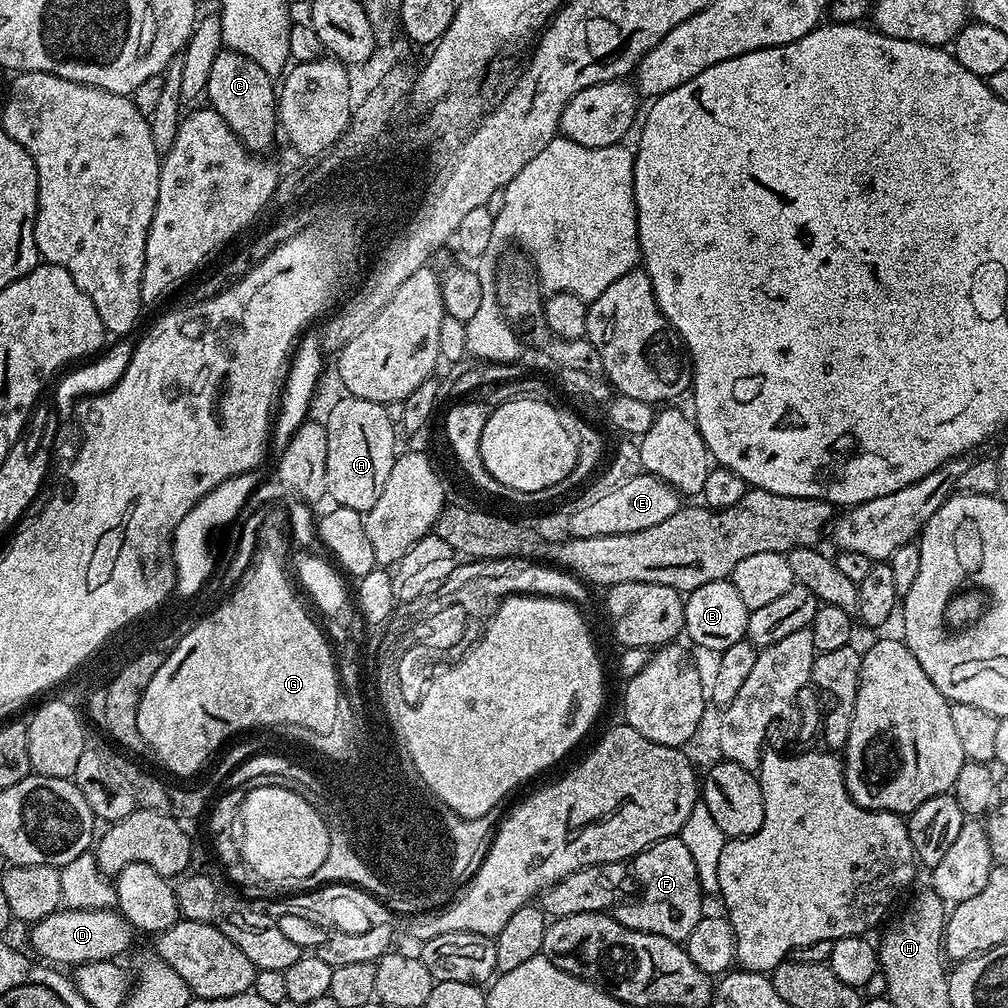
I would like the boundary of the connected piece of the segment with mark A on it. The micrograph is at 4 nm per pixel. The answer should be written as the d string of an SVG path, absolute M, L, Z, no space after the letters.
M346 395L331 411L329 420L324 424L326 430L326 482L328 487L326 489L327 495L332 496L331 503L341 508L349 508L358 513L365 513L370 510L370 506L374 506L374 502L378 502L378 494L382 494L382 486L386 486L386 478L390 478L390 470L394 466L396 457L398 455L398 447L396 448L396 432L398 433L397 425L393 424L388 416L388 409L383 404L378 402L370 402L366 398L358 398L357 396Z

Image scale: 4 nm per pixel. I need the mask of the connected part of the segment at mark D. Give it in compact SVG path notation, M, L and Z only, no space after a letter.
M61 907L54 914L35 921L31 928L31 951L41 961L51 962L56 966L75 966L82 962L120 958L120 955L131 946L132 936L134 937L133 929L119 911L107 908Z

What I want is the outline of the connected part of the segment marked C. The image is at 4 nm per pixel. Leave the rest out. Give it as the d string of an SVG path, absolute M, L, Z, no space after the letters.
M222 50L210 65L207 103L226 122L226 126L234 130L234 134L243 142L244 147L257 154L267 153L267 148L275 142L276 136L278 140L278 108L276 105L278 88L275 83L272 85L272 80L270 73L262 70L258 62L254 62L250 56L243 56L237 52Z

